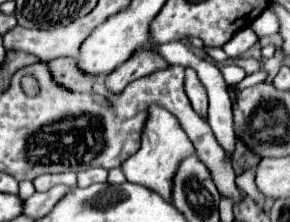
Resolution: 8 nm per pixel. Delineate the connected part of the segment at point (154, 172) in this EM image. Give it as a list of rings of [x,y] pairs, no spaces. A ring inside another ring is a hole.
[[[151,105],[143,133],[141,133],[141,147],[133,157],[129,157],[121,165],[121,169],[123,169],[129,183],[139,183],[143,187],[157,191],[163,199],[171,199],[171,181],[177,171],[177,165],[193,153],[195,153],[193,143],[189,141],[189,137],[181,129],[177,117],[173,113],[169,113],[165,107]]]

